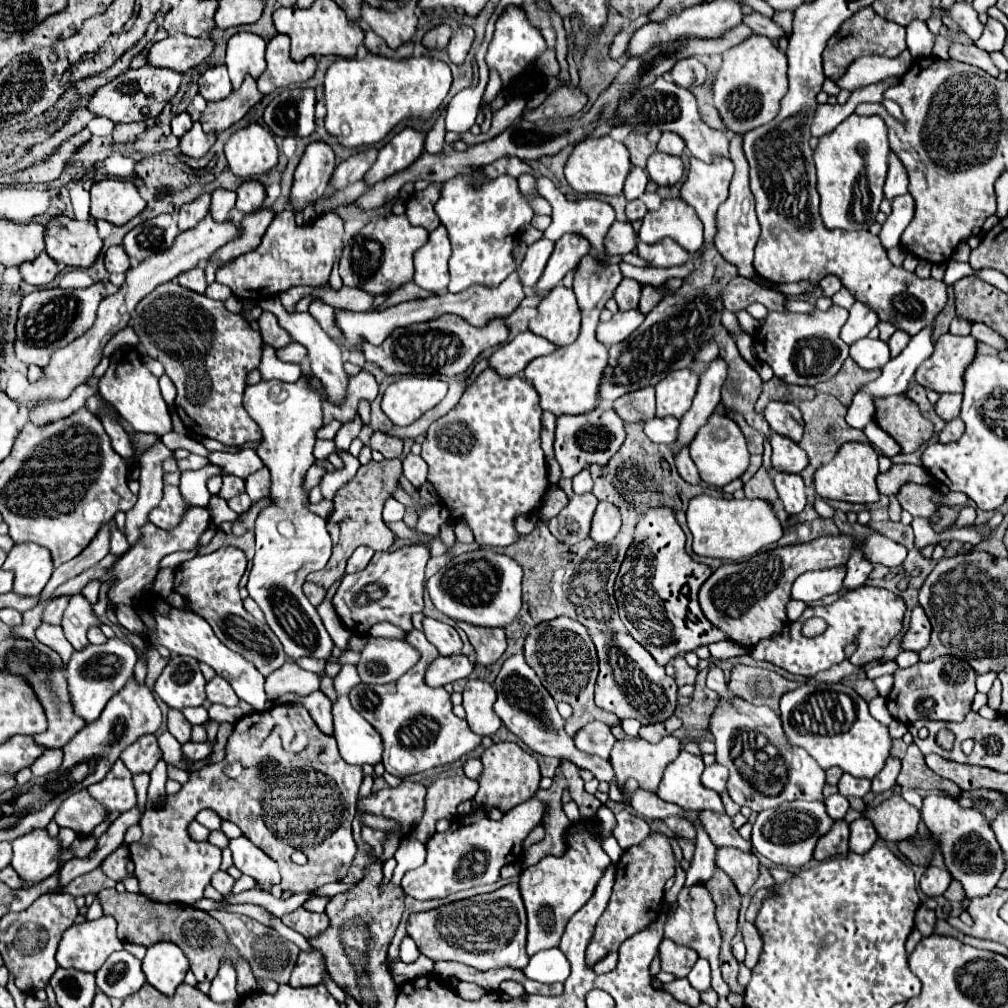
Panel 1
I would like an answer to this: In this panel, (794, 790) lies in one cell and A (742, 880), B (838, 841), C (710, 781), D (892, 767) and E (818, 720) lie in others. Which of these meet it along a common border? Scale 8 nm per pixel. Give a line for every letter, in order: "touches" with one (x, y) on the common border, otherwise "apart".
A: apart
B: apart
C: touches (727, 770)
D: apart
E: touches (798, 744)

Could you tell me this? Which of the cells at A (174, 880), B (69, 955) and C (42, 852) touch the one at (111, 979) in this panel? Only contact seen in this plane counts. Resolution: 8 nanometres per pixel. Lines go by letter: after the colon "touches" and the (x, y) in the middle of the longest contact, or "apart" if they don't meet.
A: apart
B: touches (107, 959)
C: apart

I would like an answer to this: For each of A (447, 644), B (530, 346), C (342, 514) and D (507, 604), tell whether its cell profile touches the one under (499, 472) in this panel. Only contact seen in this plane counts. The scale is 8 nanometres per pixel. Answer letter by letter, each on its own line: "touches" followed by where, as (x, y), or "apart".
A: apart
B: touches (502, 376)
C: apart
D: touches (489, 547)

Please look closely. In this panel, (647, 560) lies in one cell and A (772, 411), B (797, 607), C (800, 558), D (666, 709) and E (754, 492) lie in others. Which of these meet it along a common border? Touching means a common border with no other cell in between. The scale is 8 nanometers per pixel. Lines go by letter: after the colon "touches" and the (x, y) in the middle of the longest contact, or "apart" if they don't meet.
A: apart
B: apart
C: touches (703, 611)
D: touches (644, 648)
E: apart

